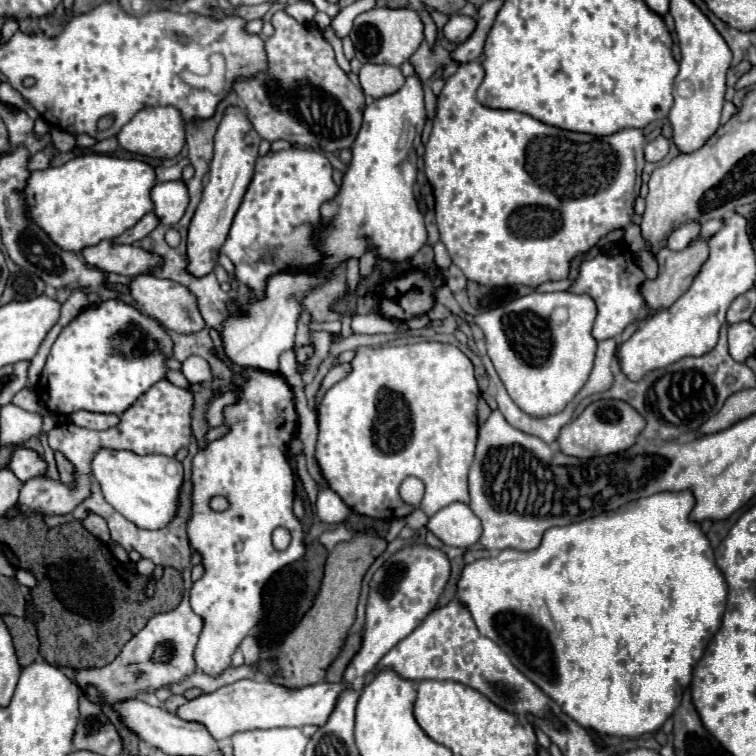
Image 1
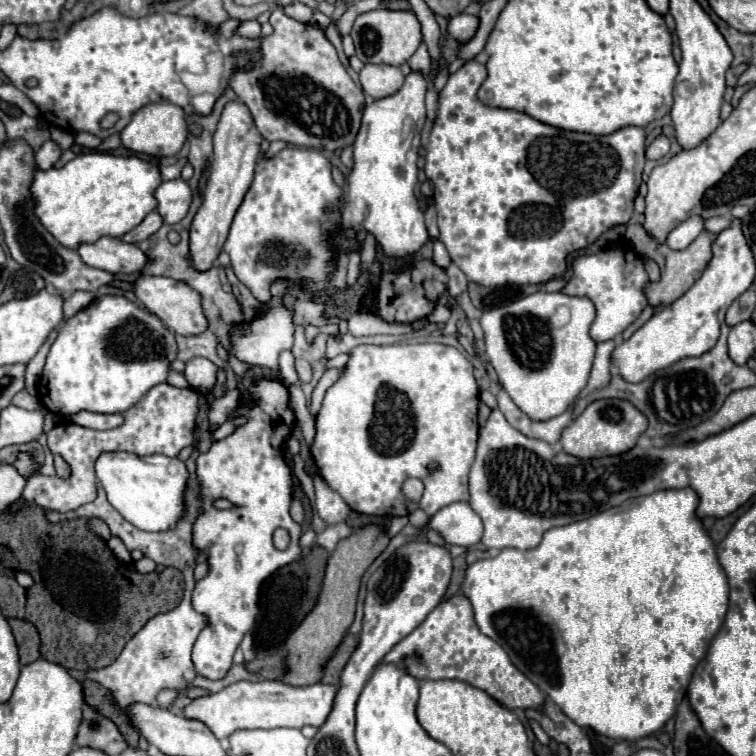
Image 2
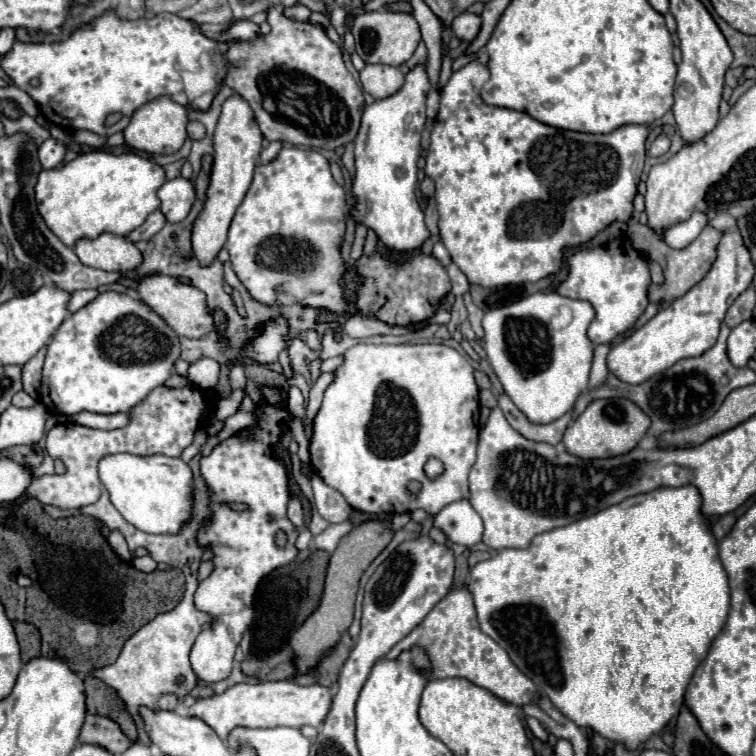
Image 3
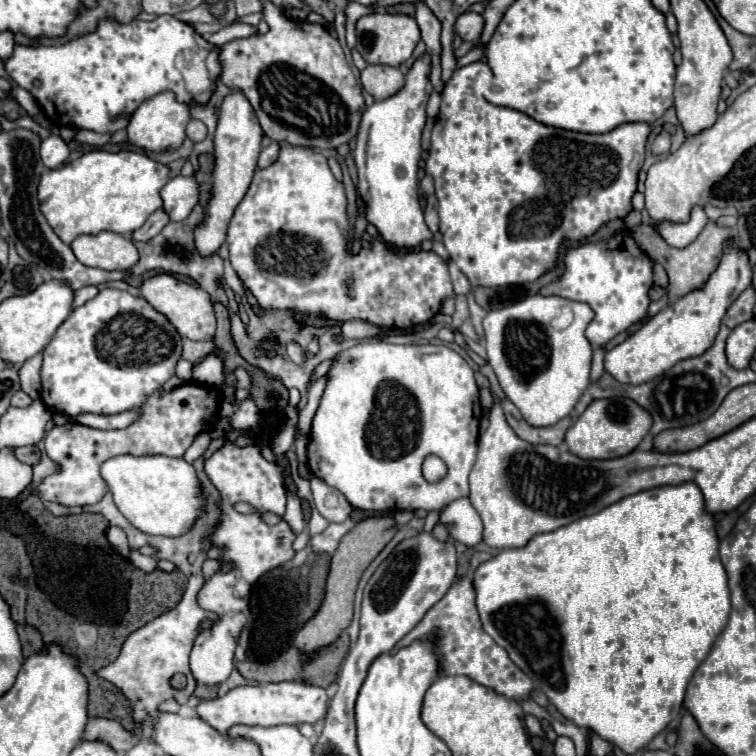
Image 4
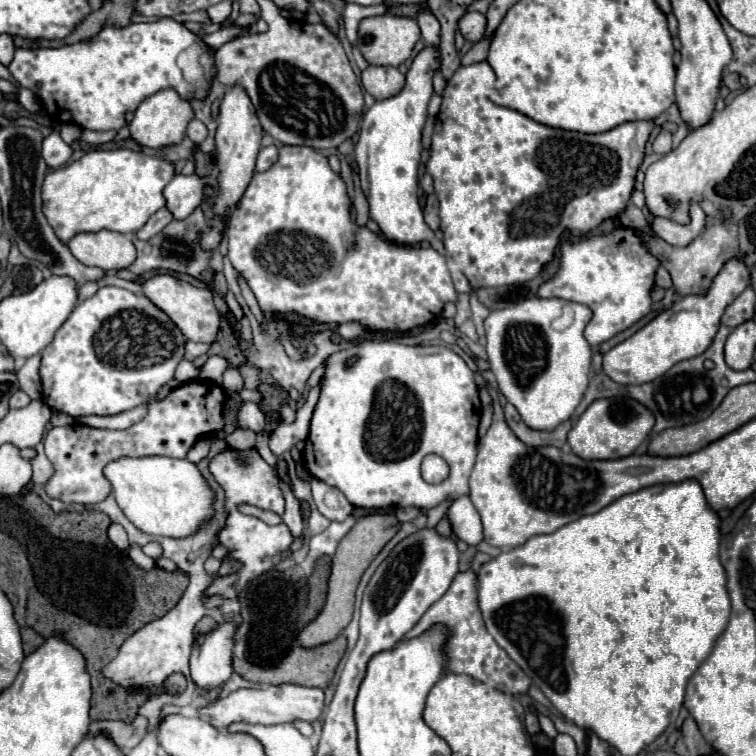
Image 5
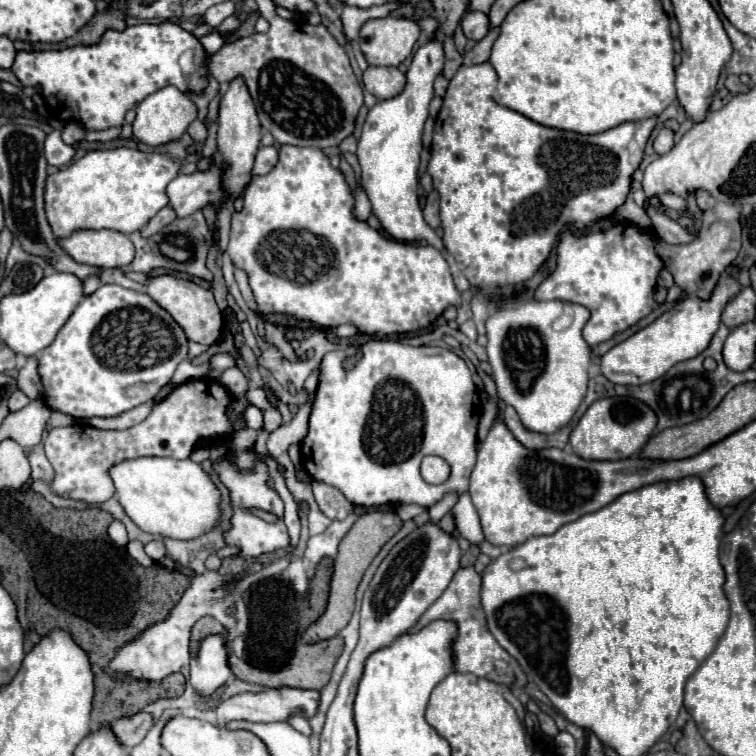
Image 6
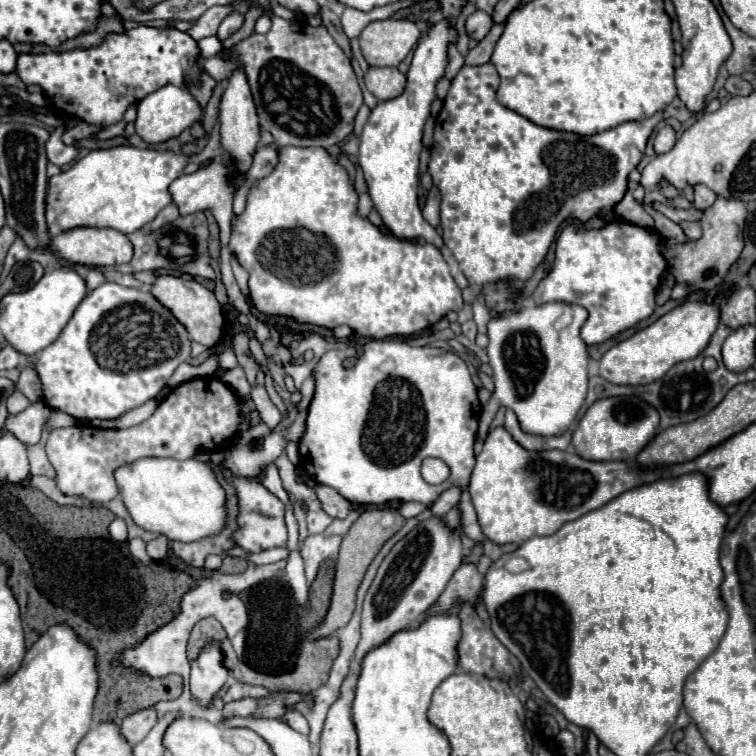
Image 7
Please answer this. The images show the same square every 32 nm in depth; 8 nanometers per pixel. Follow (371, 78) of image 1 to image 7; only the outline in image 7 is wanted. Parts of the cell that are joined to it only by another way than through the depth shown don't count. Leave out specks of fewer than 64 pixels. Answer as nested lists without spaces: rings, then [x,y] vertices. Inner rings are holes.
[[[368,68],[368,72],[364,74],[364,82],[378,100],[390,100],[402,94],[406,76],[398,68]]]

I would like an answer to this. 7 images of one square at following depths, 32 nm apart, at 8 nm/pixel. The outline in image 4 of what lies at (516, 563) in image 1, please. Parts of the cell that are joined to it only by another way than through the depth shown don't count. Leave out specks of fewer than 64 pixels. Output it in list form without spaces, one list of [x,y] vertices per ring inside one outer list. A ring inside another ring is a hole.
[[[686,482],[682,486],[660,486],[648,492],[638,492],[636,496],[626,496],[624,500],[604,508],[598,514],[584,516],[554,532],[538,534],[524,548],[502,550],[500,554],[482,562],[474,570],[472,586],[476,592],[476,606],[484,632],[490,634],[494,642],[508,652],[510,660],[534,682],[538,690],[542,690],[548,696],[556,710],[568,720],[572,720],[576,726],[596,732],[600,738],[620,746],[628,754],[634,754],[636,750],[646,746],[656,734],[660,734],[670,724],[670,720],[674,720],[680,714],[686,686],[698,664],[708,656],[712,642],[722,632],[730,612],[728,578],[718,556],[714,520],[704,510],[702,492],[692,482]]]

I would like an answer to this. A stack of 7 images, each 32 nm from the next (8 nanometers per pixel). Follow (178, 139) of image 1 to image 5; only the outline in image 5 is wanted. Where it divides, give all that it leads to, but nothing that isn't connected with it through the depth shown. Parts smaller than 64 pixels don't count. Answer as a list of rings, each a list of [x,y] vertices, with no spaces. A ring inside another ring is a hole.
[[[166,88],[158,94],[154,94],[154,96],[150,96],[148,100],[144,100],[138,106],[138,110],[134,112],[134,120],[128,126],[130,128],[130,138],[136,144],[146,146],[146,148],[154,148],[154,150],[160,150],[160,148],[172,146],[172,144],[180,144],[182,138],[184,138],[186,126],[192,118],[194,118],[194,114],[192,114],[190,102],[182,100],[176,90]]]

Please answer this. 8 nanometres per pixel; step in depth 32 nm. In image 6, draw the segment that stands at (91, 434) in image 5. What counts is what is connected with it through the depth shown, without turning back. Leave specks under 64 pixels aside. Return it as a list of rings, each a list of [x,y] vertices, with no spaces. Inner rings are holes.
[[[190,380],[176,386],[162,402],[156,402],[150,416],[128,430],[98,430],[86,424],[52,428],[44,440],[46,456],[56,470],[52,492],[86,504],[106,502],[114,494],[108,466],[140,456],[188,458],[202,440],[212,440],[228,432],[228,404],[230,396],[226,388],[216,380]]]

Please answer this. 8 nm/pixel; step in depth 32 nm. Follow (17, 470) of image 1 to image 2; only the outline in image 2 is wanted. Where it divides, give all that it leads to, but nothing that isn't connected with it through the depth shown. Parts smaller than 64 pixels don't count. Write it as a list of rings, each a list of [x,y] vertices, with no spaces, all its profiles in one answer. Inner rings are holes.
[[[20,452],[20,454],[18,454],[18,458],[16,458],[16,462],[14,462],[14,468],[18,470],[18,474],[20,474],[20,476],[30,478],[30,476],[34,476],[34,474],[38,474],[38,472],[40,472],[42,464],[38,464],[38,462],[34,460],[34,456],[32,456],[32,454],[28,454],[28,452]]]

